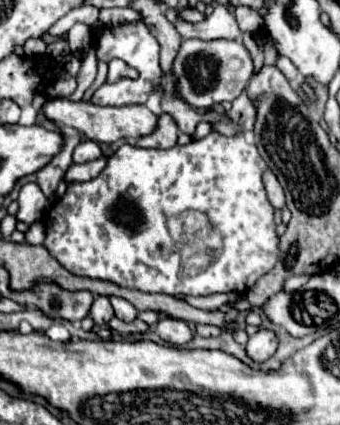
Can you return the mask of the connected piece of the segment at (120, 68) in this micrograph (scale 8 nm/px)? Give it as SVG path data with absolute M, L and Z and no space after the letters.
M113 59L109 63L109 75L107 75L107 81L117 81L121 77L137 77L137 73L133 69L129 69L123 61L119 59Z

